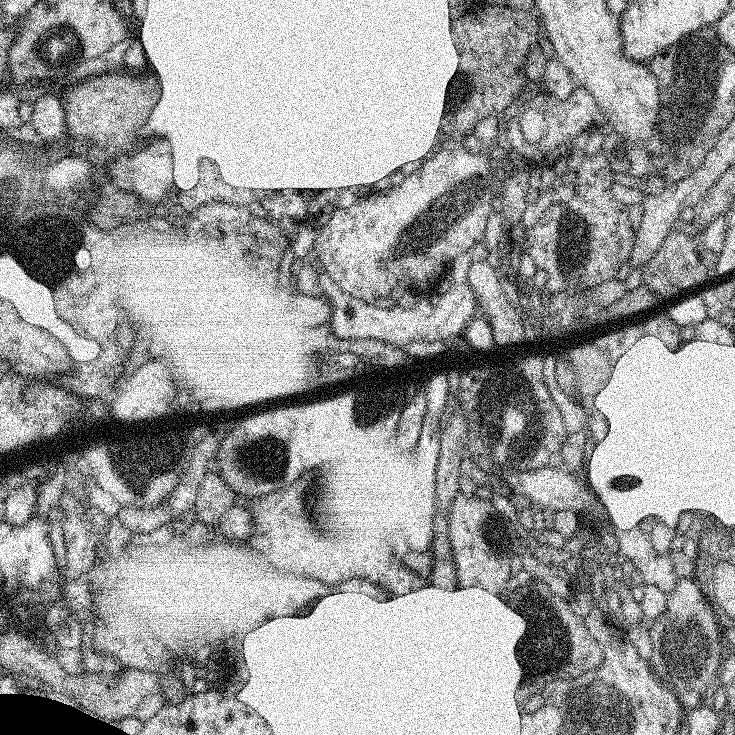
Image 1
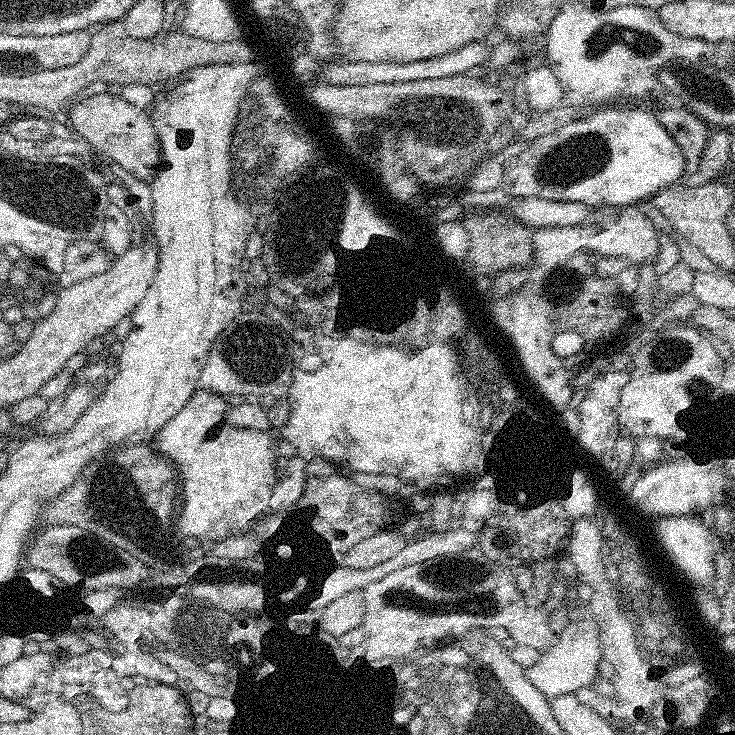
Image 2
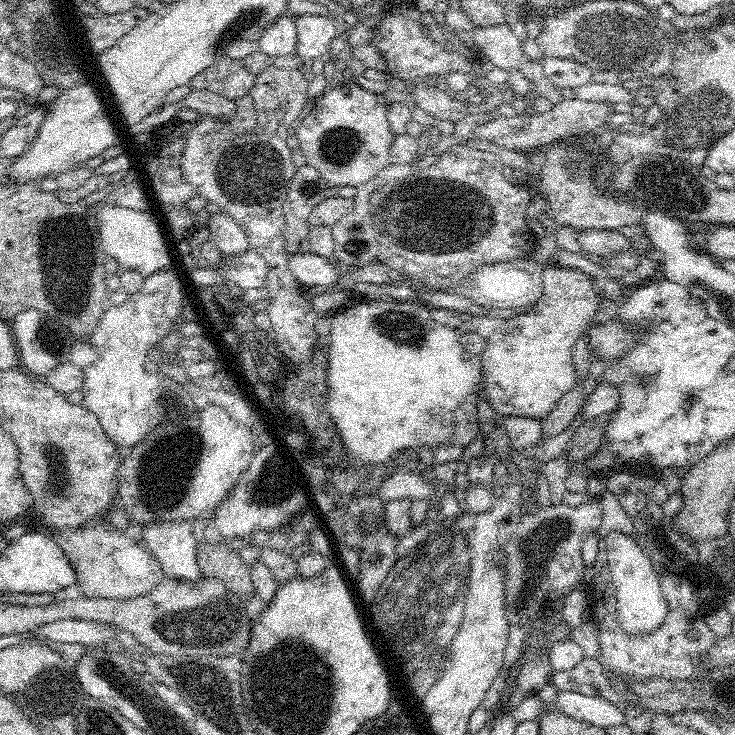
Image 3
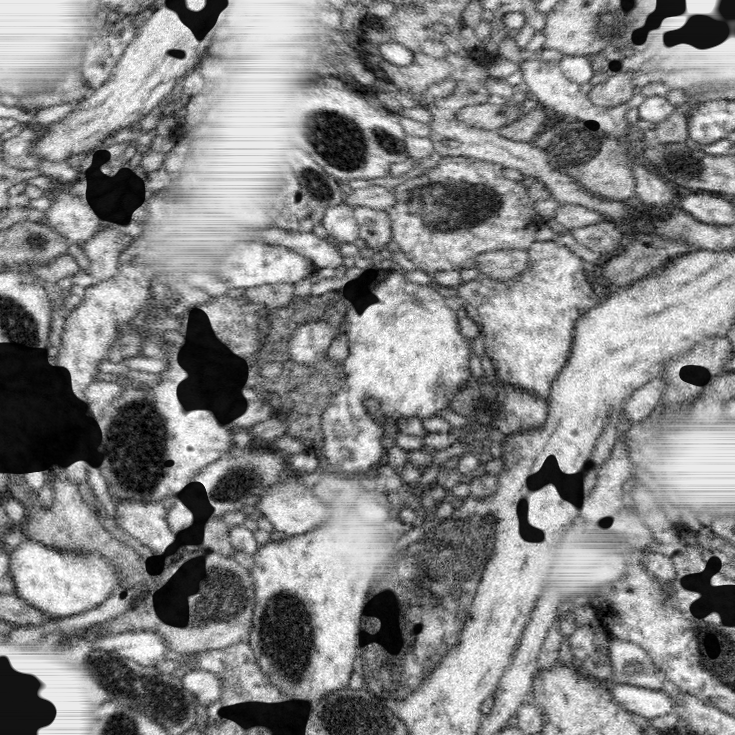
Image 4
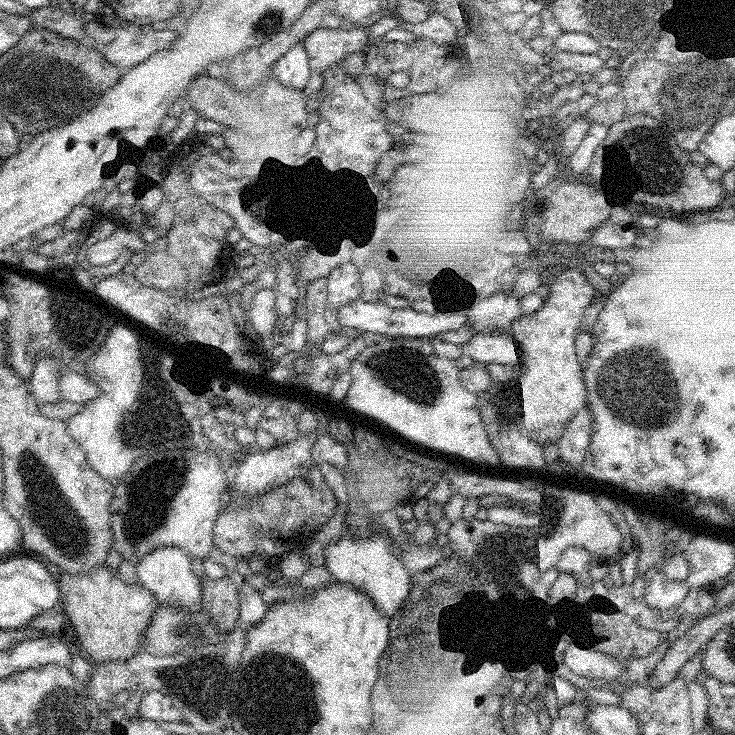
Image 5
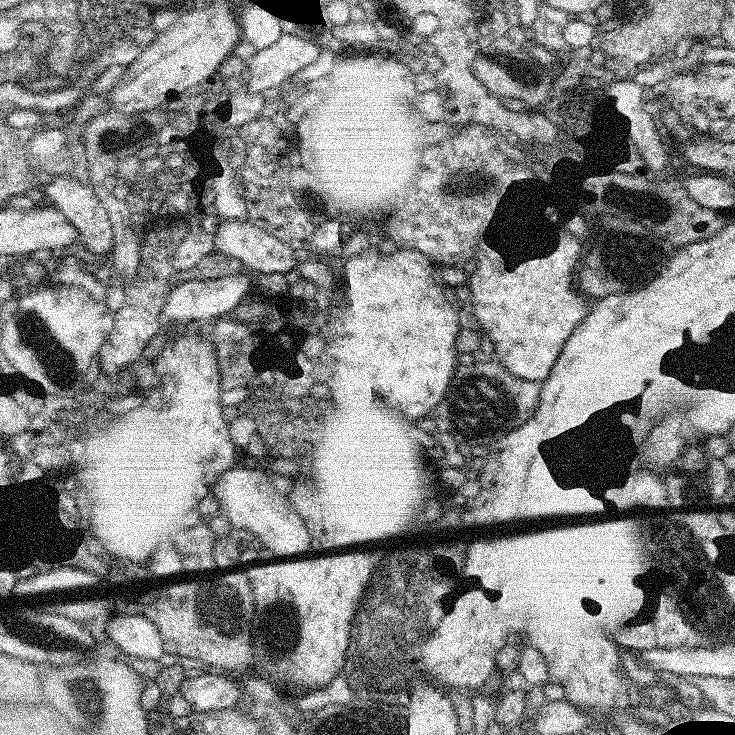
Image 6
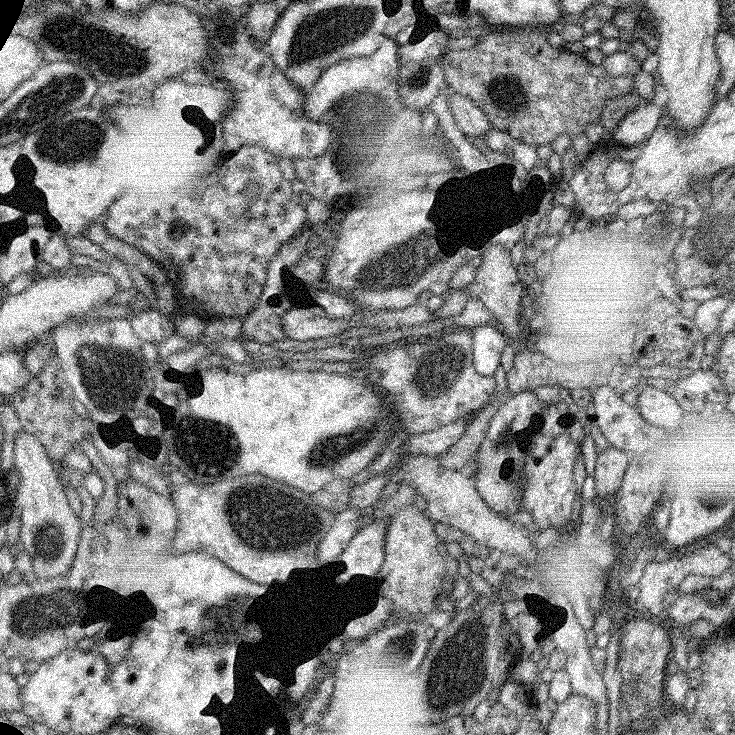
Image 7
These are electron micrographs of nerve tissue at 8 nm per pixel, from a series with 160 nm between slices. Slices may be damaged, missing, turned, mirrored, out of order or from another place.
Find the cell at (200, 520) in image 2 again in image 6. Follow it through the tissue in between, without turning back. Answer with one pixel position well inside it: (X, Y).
(527, 303)

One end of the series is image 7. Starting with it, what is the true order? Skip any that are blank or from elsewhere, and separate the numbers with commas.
7, 1, 5, 3, 4, 6, 2

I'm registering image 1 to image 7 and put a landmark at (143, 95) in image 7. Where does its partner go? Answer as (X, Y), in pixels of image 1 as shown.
(73, 180)

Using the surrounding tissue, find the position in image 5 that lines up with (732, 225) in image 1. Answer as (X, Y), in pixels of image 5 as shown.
(186, 48)

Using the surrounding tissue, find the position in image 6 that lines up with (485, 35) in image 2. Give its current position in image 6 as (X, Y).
(206, 703)

